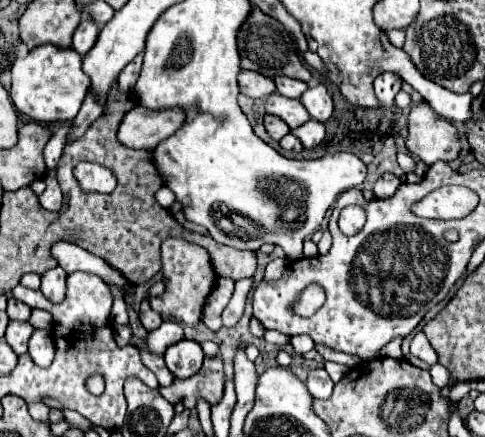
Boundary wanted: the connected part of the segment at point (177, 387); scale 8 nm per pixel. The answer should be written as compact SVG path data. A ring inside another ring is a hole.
M220 356L204 358L200 372L186 380L174 380L172 386L160 388L160 394L172 404L184 404L184 408L194 408L196 398L208 402L220 402L224 392L224 370Z

